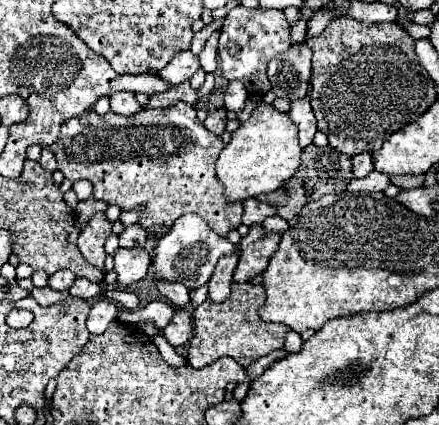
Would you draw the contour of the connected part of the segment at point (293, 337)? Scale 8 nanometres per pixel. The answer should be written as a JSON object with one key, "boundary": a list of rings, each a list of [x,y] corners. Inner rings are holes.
{"boundary":[[[289,331],[289,333],[285,335],[285,347],[283,347],[283,349],[285,349],[287,353],[295,353],[295,351],[299,351],[301,345],[303,345],[303,339],[301,339],[299,333]]]}

